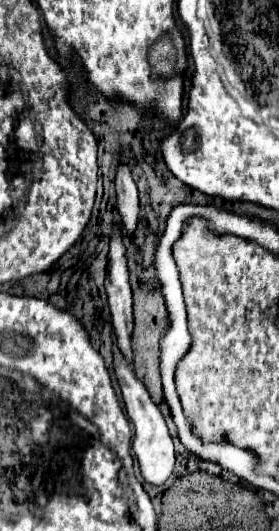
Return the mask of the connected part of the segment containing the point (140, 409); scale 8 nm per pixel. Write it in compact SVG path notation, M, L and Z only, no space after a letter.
M113 346L113 352L115 352L115 376L117 376L119 386L121 386L127 416L129 416L129 420L133 424L133 454L139 460L143 480L153 484L153 486L161 486L171 476L173 466L175 466L173 440L171 440L171 436L167 432L165 418L161 416L159 408L153 404L147 388L137 380L135 372L133 372L133 364L125 364L123 356L117 352L117 346Z

